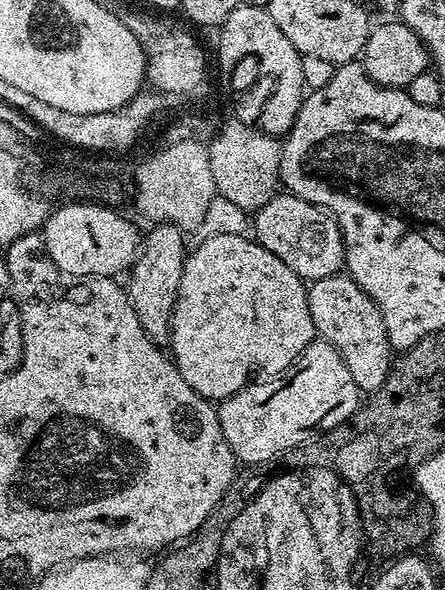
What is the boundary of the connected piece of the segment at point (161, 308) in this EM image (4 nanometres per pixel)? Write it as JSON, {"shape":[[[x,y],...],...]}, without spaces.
{"shape":[[[157,223],[149,228],[148,235],[146,231],[143,236],[136,261],[127,272],[126,290],[134,313],[138,313],[142,329],[146,329],[155,343],[164,345],[169,342],[172,333],[172,314],[176,308],[178,285],[182,285],[186,235],[169,223]]]}

